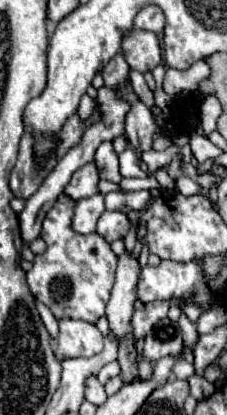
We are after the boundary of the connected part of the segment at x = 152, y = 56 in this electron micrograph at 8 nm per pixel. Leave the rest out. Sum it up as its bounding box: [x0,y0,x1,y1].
[121,29,161,73]

